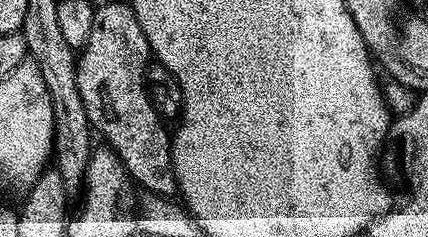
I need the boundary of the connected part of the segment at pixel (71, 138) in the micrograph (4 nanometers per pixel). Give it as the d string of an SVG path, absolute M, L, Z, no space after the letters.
M29 17L24 20L23 35L26 43L31 47L30 53L38 62L40 72L43 73L48 89L52 92L55 108L58 110L56 131L54 134L54 169L60 174L65 183L76 182L88 169L88 133L90 126L86 107L82 107L82 95L78 91L76 82L76 62L74 49L66 43L59 30L58 17Z

